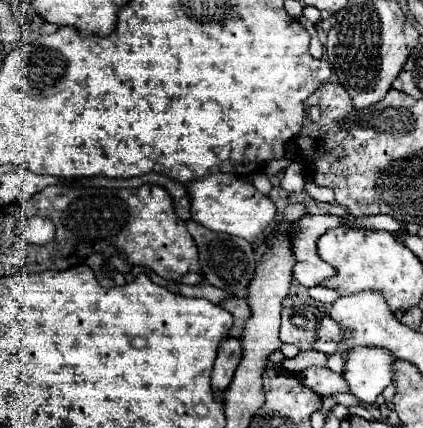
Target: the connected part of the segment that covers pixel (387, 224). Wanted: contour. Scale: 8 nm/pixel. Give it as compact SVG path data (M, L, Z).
M388 215L368 216L364 218L354 218L354 222L358 226L364 226L368 230L385 230L390 233L398 234L402 230L406 230L404 222L398 222Z

